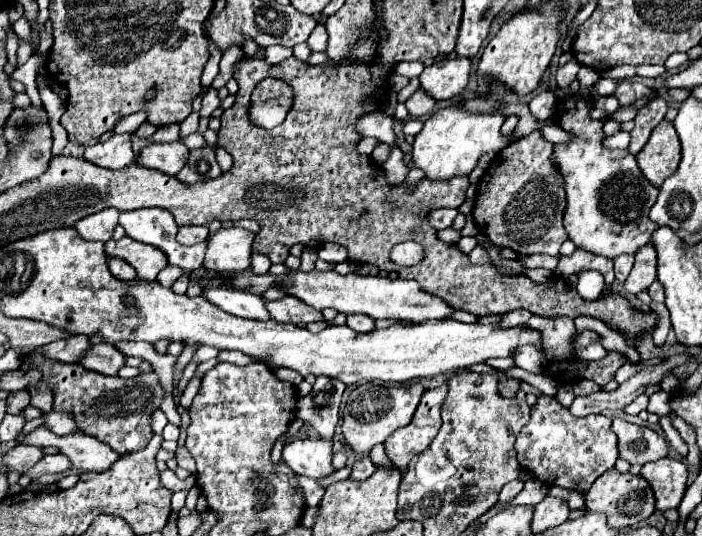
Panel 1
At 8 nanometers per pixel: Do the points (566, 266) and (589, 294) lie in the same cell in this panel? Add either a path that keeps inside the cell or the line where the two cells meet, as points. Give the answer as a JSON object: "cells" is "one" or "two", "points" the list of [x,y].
{"cells":"two","points":[[577,275],[584,273],[586,270],[598,271],[604,277],[605,285]]}

